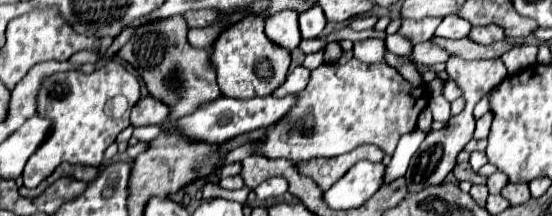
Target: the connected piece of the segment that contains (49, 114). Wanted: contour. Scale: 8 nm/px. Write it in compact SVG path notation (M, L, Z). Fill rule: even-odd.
M117 60L107 62L101 70L91 74L83 74L81 70L67 70L45 76L37 94L37 114L51 120L53 130L47 136L47 142L39 146L25 164L25 186L35 188L61 162L99 166L105 148L115 142L117 134L125 126L129 126L129 108L133 108L139 96L139 80Z

